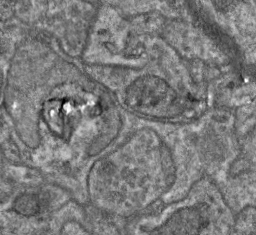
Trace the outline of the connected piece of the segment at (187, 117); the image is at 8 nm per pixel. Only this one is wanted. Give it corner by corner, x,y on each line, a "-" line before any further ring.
159,34
131,35
125,49
128,57
139,56
144,50
148,52
150,61
142,69
132,69
119,66
85,64
84,71
110,90
118,103
127,111
138,117
164,123
190,123
198,119
208,109
206,82
195,83
190,75
189,61
183,59

